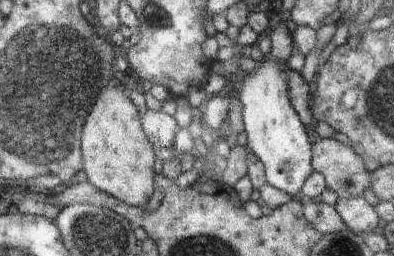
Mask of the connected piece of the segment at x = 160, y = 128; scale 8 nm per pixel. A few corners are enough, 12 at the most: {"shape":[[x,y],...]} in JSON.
{"shape":[[140,109],[143,127],[156,148],[174,147],[180,129],[162,110]]}

